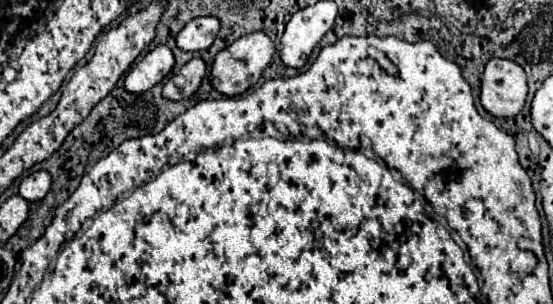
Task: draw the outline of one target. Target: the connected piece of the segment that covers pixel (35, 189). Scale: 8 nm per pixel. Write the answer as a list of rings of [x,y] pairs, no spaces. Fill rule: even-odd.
[[[39,170],[39,172],[31,172],[27,178],[23,178],[23,182],[19,186],[19,194],[27,202],[37,202],[37,200],[45,198],[49,188],[51,188],[51,174],[47,170]]]

